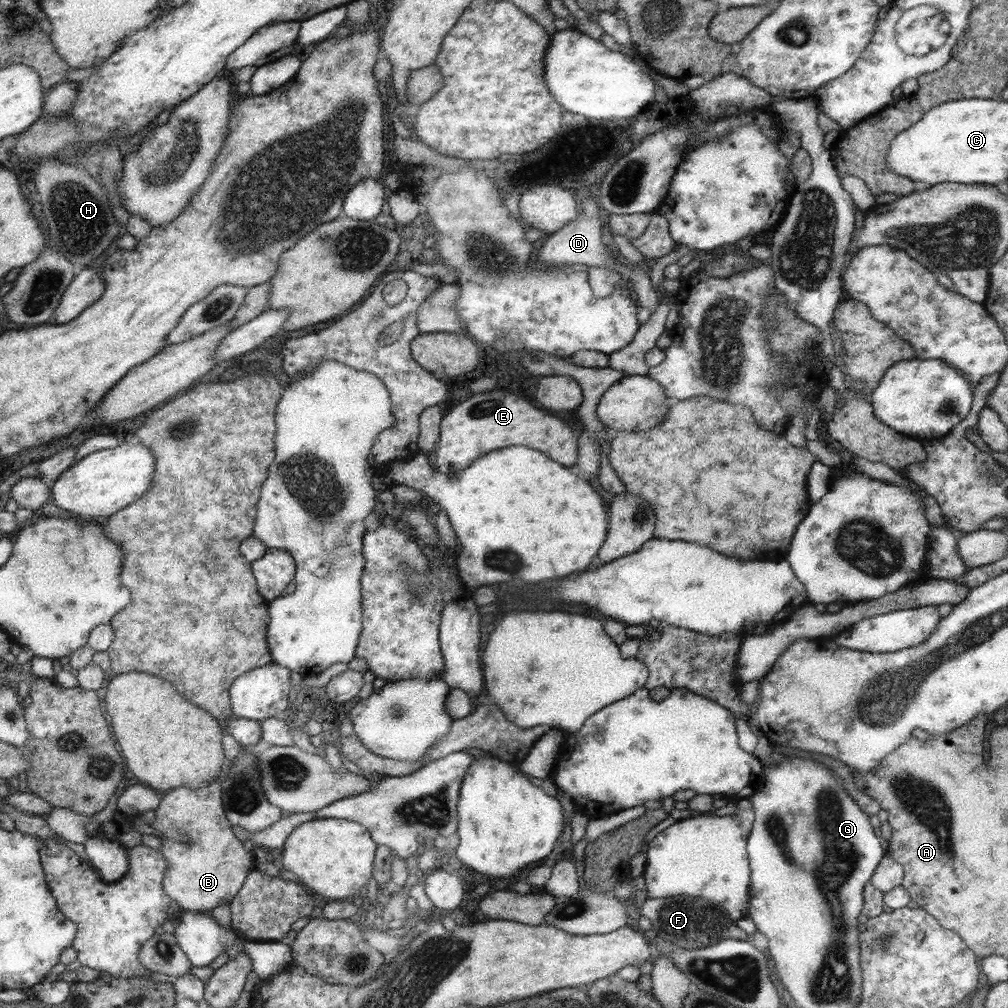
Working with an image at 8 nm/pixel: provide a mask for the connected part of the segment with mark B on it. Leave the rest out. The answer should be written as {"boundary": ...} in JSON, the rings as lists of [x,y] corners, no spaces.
{"boundary":[[[219,777],[204,788],[172,789],[155,811],[156,818],[150,825],[159,832],[157,837],[162,839],[162,845],[158,851],[165,855],[166,863],[169,864],[165,872],[165,894],[181,905],[183,910],[190,912],[211,912],[216,906],[233,903],[249,874],[256,869],[252,854],[244,850],[242,842],[232,832],[231,822],[226,820],[222,778]]]}

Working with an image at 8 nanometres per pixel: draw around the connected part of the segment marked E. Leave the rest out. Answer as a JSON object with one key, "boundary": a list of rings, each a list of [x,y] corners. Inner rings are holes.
{"boundary":[[[501,389],[485,391],[471,396],[445,413],[441,422],[440,440],[436,450],[436,468],[442,474],[454,476],[468,468],[476,458],[504,448],[524,446],[538,449],[558,464],[576,466],[578,448],[572,427],[556,416],[548,416],[534,408],[530,402],[516,398],[516,395],[502,394]]]}

